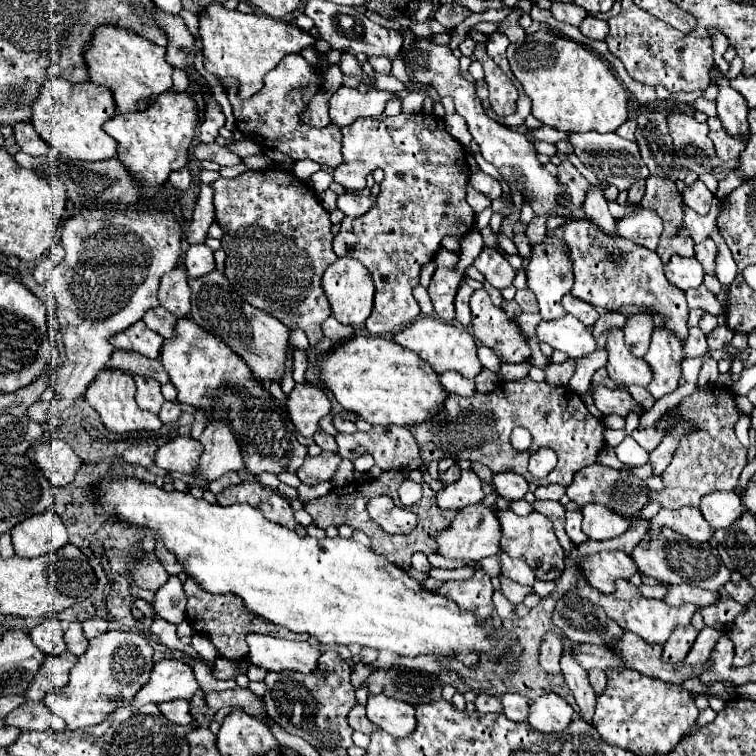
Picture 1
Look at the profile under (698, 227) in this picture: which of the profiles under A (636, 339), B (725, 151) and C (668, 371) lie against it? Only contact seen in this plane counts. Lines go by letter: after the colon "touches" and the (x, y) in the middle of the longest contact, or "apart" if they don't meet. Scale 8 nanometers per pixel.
A: apart
B: apart
C: apart

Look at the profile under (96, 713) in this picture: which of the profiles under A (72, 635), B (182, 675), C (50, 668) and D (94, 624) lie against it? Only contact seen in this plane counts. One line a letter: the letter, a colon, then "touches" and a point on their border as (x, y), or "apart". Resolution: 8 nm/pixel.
A: touches (85, 650)
B: touches (138, 691)
C: touches (66, 683)
D: touches (98, 635)

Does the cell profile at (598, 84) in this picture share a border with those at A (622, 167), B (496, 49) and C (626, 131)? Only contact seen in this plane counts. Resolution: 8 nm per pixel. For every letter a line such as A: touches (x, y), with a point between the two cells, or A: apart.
A: touches (591, 130)
B: touches (506, 55)
C: touches (621, 124)

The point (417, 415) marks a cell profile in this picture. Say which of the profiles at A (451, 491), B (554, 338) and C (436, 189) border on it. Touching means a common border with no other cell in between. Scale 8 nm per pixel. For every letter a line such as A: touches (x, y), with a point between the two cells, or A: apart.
A: apart
B: apart
C: touches (372, 335)

